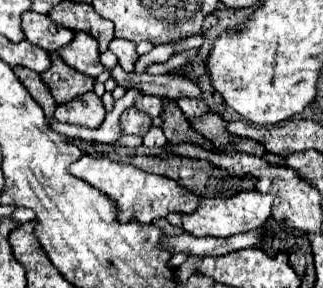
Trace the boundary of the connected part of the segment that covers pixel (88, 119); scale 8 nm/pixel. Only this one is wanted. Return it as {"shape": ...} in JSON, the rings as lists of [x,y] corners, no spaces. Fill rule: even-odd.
{"shape":[[[87,92],[83,96],[77,96],[69,104],[57,106],[55,118],[67,124],[99,128],[105,118],[105,106],[103,106],[103,100],[95,92]]]}

